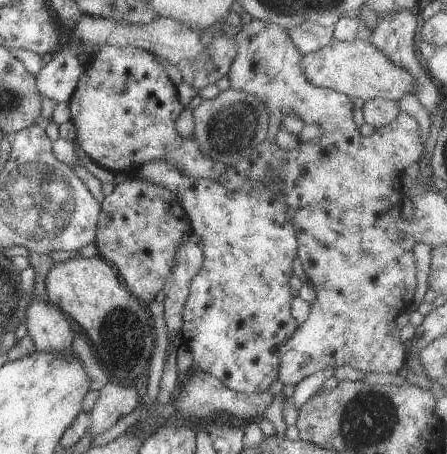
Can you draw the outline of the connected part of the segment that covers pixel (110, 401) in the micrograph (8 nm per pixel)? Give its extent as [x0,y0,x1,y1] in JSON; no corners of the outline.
[86,381,138,438]

